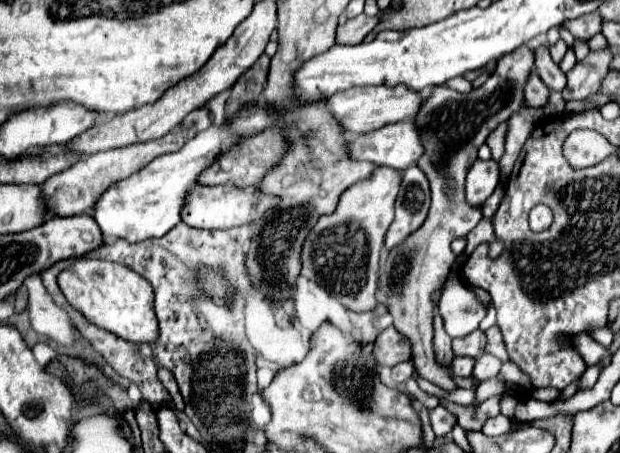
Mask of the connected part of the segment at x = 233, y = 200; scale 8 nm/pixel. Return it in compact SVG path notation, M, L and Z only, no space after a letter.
M195 185L187 195L183 223L199 229L233 229L241 225L251 225L251 221L259 221L259 217L263 217L267 209L275 209L275 205L279 205L279 197L267 197L257 189L241 189L233 185L225 187Z

